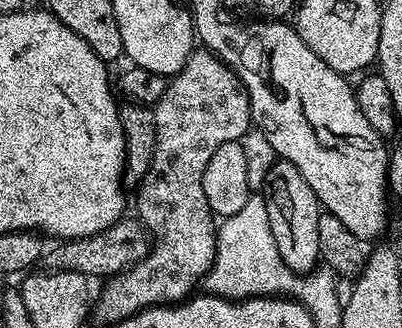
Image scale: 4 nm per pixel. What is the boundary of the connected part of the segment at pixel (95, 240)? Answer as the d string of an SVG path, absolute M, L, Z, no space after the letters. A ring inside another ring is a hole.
M122 219L107 227L102 233L96 233L90 237L84 237L78 241L61 241L53 250L42 256L39 265L42 270L58 273L59 271L71 271L82 273L87 279L93 277L108 278L136 265L142 261L151 248L150 238L146 230L136 220Z

